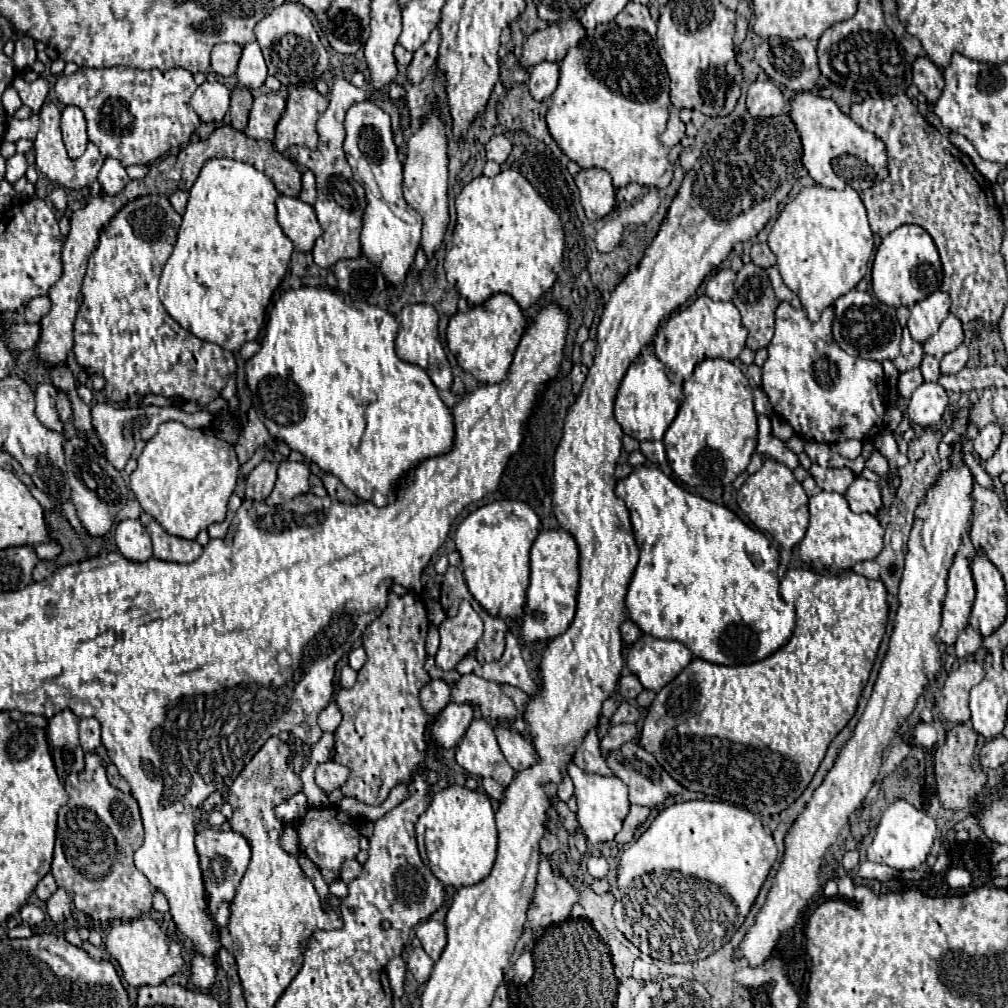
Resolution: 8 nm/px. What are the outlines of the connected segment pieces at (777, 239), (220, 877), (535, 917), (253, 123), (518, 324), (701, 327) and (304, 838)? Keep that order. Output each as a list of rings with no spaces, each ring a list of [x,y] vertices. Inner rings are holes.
[[[819,184],[803,188],[785,204],[769,232],[767,244],[777,258],[783,282],[799,296],[811,322],[817,322],[827,306],[859,284],[867,274],[875,248],[859,194],[853,188],[829,190]]]
[[[205,828],[201,832],[197,832],[195,836],[195,848],[197,848],[197,856],[199,856],[199,864],[201,864],[201,872],[203,872],[203,884],[205,884],[205,900],[209,904],[209,908],[205,908],[205,912],[209,912],[209,916],[215,916],[221,902],[231,902],[235,896],[235,888],[241,882],[247,864],[249,864],[249,844],[243,836],[239,836],[233,830],[213,830],[213,828]]]
[[[541,856],[535,898],[529,906],[525,928],[531,926],[545,928],[549,924],[559,924],[567,916],[571,916],[571,908],[579,902],[581,902],[579,892],[565,878],[555,876],[547,858]]]
[[[275,92],[259,94],[249,112],[249,124],[245,128],[245,134],[255,140],[273,140],[275,124],[283,108],[285,108],[285,96]]]
[[[493,294],[479,306],[471,306],[467,312],[451,316],[447,326],[447,346],[457,358],[457,364],[469,372],[481,384],[497,384],[505,378],[515,348],[525,332],[525,316],[517,302],[509,294]]]
[[[699,296],[689,306],[675,312],[665,326],[659,328],[653,346],[655,354],[667,366],[667,376],[673,382],[683,382],[693,374],[695,364],[705,358],[735,360],[745,348],[747,330],[741,324],[741,314],[731,302],[715,302],[707,296]]]
[[[311,808],[297,826],[297,834],[301,852],[313,860],[325,882],[337,880],[343,860],[355,858],[359,852],[359,832],[353,826],[353,820],[339,808]]]

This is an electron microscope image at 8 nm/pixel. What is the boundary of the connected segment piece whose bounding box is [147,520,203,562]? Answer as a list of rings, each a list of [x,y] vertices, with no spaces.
[[[157,520],[147,524],[147,532],[153,540],[153,556],[169,562],[193,562],[201,556],[203,548],[195,540],[185,540],[167,534]]]

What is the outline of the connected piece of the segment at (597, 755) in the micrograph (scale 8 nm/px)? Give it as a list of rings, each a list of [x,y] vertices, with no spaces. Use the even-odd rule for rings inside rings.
[[[591,730],[591,732],[587,734],[587,738],[585,738],[583,744],[579,746],[579,750],[577,750],[573,762],[575,762],[579,768],[583,768],[585,772],[607,774],[607,776],[613,774],[613,772],[607,768],[605,758],[603,758],[601,752],[599,752],[599,742],[597,742],[597,734],[595,734],[595,730]]]

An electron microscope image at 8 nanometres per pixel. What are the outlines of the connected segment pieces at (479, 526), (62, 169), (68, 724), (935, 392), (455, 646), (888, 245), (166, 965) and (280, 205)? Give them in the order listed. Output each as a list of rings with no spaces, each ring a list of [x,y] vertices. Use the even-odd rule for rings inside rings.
[[[491,502],[471,512],[455,532],[465,582],[473,598],[493,616],[519,618],[529,588],[529,550],[541,520],[525,502]]]
[[[47,102],[47,104],[43,104],[43,108],[41,108],[39,118],[41,118],[41,124],[39,124],[37,138],[35,138],[35,142],[33,142],[33,144],[35,144],[35,156],[37,156],[37,168],[39,168],[51,182],[61,184],[61,186],[65,186],[65,188],[75,188],[75,190],[79,190],[79,188],[83,188],[83,186],[89,186],[89,184],[97,178],[97,174],[99,174],[99,170],[101,170],[101,164],[103,164],[103,160],[105,160],[105,158],[101,156],[99,148],[97,148],[93,142],[89,142],[85,154],[83,154],[81,158],[77,158],[77,160],[71,160],[71,158],[67,156],[67,150],[65,150],[63,140],[61,140],[61,128],[59,128],[61,110],[59,110],[55,104]]]
[[[61,710],[55,716],[47,718],[45,736],[57,770],[67,774],[83,770],[83,748],[79,744],[79,718],[71,710]]]
[[[923,382],[911,396],[911,402],[907,406],[907,416],[911,422],[929,428],[941,420],[947,404],[949,400],[943,386],[933,382]]]
[[[469,602],[459,606],[455,618],[447,618],[439,626],[441,646],[437,650],[435,662],[441,670],[453,670],[459,660],[463,660],[471,650],[475,650],[481,634],[483,622]]]
[[[903,224],[893,230],[883,242],[879,244],[873,260],[873,292],[875,296],[889,306],[913,306],[915,302],[927,298],[931,292],[939,290],[943,280],[943,270],[939,262],[937,248],[931,236],[915,224]]]
[[[135,918],[125,924],[113,926],[105,938],[105,948],[111,958],[115,958],[121,966],[125,982],[135,988],[145,984],[161,984],[173,974],[177,974],[183,966],[179,944],[171,942],[167,934],[159,928],[159,924],[151,918]]]
[[[281,194],[277,198],[277,220],[299,252],[309,252],[315,240],[323,234],[313,208],[293,196]]]

